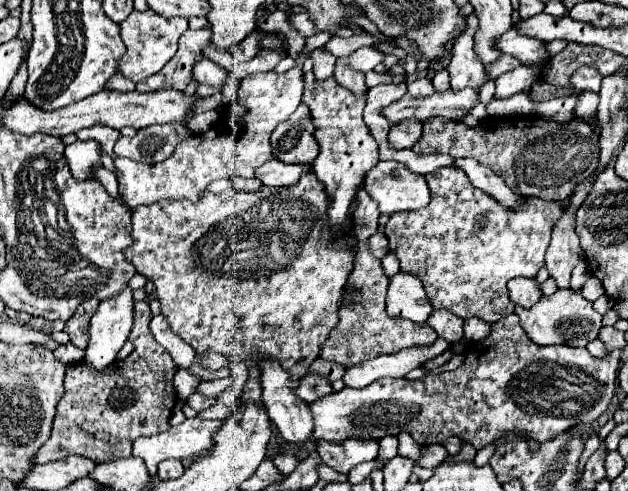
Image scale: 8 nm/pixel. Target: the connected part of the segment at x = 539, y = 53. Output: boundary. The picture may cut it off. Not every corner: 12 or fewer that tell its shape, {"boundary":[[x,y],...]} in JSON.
{"boundary":[[510,28],[496,38],[496,50],[522,64],[548,60],[544,42]]}

